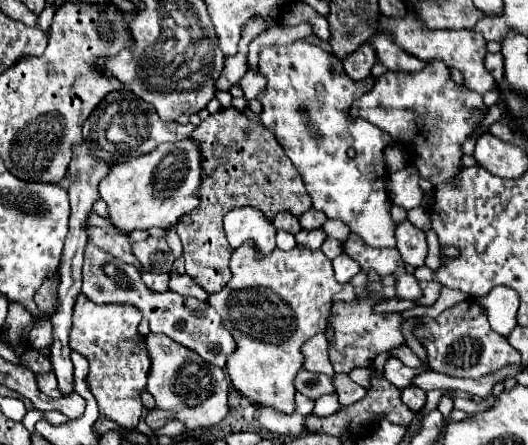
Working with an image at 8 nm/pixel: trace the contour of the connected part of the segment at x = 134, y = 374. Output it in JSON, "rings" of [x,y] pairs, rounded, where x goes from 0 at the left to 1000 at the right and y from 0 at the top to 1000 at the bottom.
{"rings":[[[150,665],[142,679],[142,701],[138,701],[138,737],[131,751],[131,778],[157,796],[169,809],[169,867],[172,881],[184,894],[188,908],[188,926],[199,930],[203,939],[210,939],[222,953],[233,953],[237,962],[256,962],[263,939],[267,939],[267,894],[263,881],[275,876],[275,858],[278,858],[278,836],[282,836],[282,800],[278,800],[278,782],[271,773],[267,787],[267,751],[259,746],[259,728],[267,724],[267,701],[259,701],[259,692],[244,688],[244,683],[180,683],[172,679],[165,665]]]}

